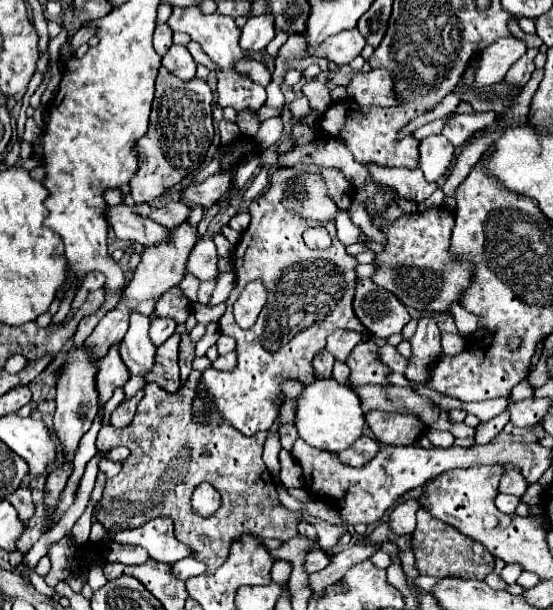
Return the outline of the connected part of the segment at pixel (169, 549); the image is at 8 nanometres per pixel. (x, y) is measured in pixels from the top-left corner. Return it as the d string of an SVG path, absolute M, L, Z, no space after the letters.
M169 518L150 520L134 530L120 530L114 534L114 540L118 544L142 546L146 548L150 558L168 564L192 556L192 550L188 546L182 546L182 542L174 538L174 525Z

